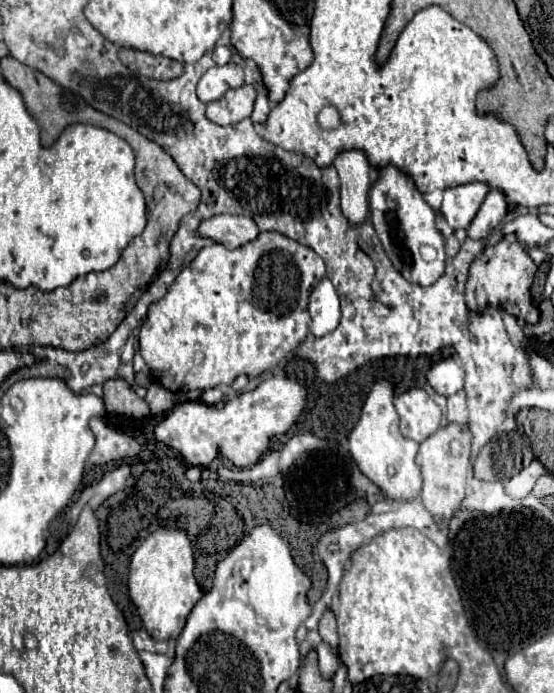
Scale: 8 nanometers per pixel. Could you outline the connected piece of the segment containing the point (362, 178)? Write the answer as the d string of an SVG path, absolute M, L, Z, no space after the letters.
M343 151L333 167L341 179L341 211L357 227L369 217L371 165L361 151Z

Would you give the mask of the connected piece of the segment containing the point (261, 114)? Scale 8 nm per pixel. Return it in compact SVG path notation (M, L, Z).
M257 81L257 101L255 101L255 109L251 113L253 123L263 123L263 119L267 119L269 111L271 111L271 105L269 105L269 99L267 99L267 91L265 91L263 83Z

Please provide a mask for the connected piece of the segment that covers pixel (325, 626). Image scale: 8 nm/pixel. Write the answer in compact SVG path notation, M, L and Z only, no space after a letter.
M325 611L325 615L323 615L323 619L321 619L321 623L319 623L319 635L321 635L321 639L331 647L331 651L333 651L333 655L337 657L339 655L339 647L337 647L337 643L339 643L339 637L337 637L337 625L335 625L335 615L331 613L331 611Z

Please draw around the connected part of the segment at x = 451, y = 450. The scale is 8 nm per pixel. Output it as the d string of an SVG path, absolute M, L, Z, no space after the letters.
M447 423L435 435L425 439L419 447L417 465L421 467L423 473L421 499L427 511L445 527L447 521L453 517L453 513L461 507L461 501L465 497L469 455L471 455L471 431L467 425L459 425L459 423Z

